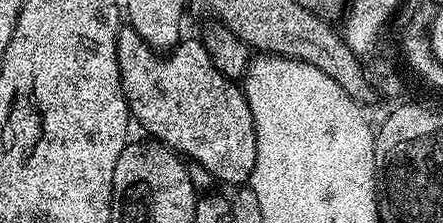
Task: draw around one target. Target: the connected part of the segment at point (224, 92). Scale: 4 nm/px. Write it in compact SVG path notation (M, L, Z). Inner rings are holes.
M121 28L116 41L118 72L129 115L140 121L145 135L198 163L205 175L213 174L220 182L247 183L254 172L258 140L243 89L214 68L203 41L185 37L161 56L141 38L128 38L129 31Z

